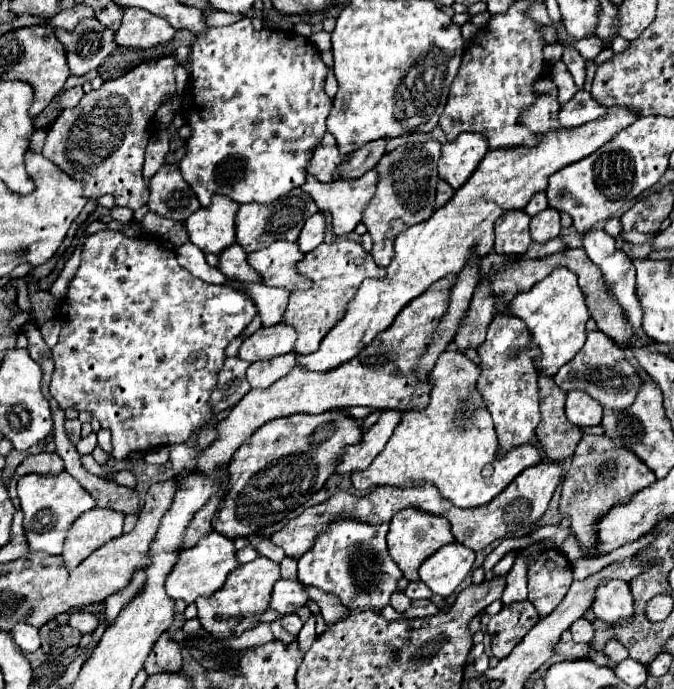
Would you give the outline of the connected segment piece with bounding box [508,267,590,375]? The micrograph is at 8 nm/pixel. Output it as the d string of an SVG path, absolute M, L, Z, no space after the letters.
M556 267L530 291L516 293L508 311L526 323L530 331L530 345L536 345L542 353L538 367L542 367L548 375L554 375L562 365L566 365L586 341L586 321L590 319L590 309L586 305L586 295L578 285L576 273L568 267Z

